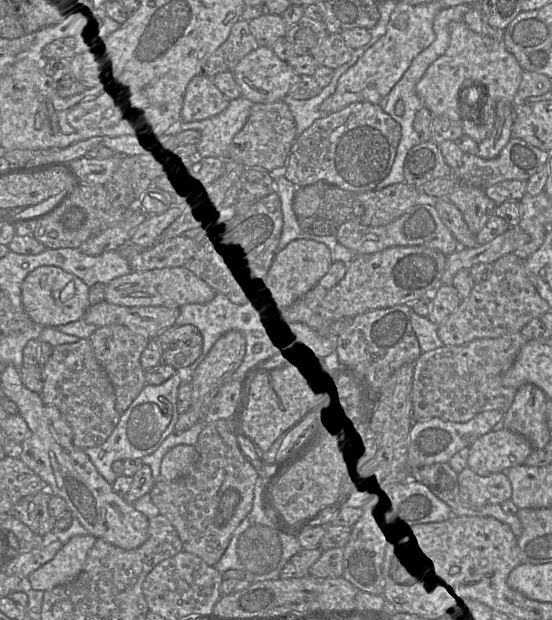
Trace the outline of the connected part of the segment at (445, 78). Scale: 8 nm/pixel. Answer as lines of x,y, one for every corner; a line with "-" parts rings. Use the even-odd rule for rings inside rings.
463,21
449,25
450,44
445,53
427,68
416,85
418,97
433,116
445,116
452,121
461,121
462,109
459,107
459,94
478,91
483,99
489,97
493,102
513,101
520,85
523,69
506,48
504,42
482,36

